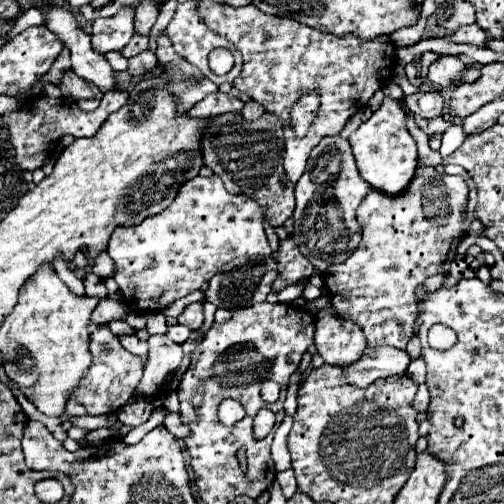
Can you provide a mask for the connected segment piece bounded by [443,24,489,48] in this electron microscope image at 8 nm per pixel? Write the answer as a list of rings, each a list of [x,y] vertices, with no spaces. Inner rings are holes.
[[[469,24],[465,28],[459,28],[457,32],[443,36],[443,40],[451,40],[451,42],[457,42],[457,44],[471,44],[471,46],[477,46],[477,48],[487,48],[487,42],[489,42],[485,30],[479,28],[477,24]]]

